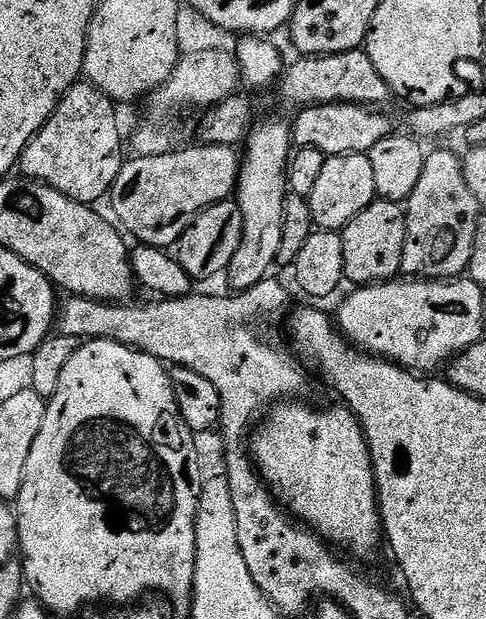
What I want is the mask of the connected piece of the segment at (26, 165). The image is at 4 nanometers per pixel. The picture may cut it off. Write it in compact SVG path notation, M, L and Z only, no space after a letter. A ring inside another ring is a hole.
M78 83L72 85L55 107L51 119L27 143L19 162L19 169L26 178L41 181L55 191L67 195L84 205L93 205L101 196L112 190L123 164L121 157L121 129L117 126L118 106L103 91L94 85Z

